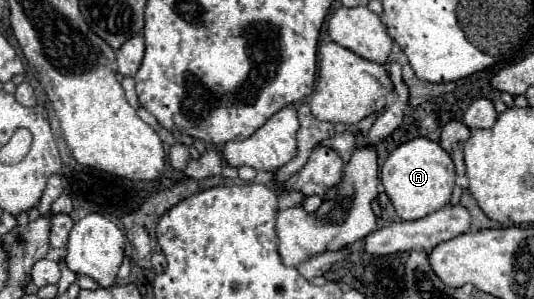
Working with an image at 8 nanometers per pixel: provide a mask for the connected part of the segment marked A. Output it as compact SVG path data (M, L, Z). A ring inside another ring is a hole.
M416 137L400 145L394 153L390 153L380 169L380 181L384 185L384 191L394 203L398 217L404 221L422 219L450 203L454 179L456 171L450 155L440 147L440 143L426 137Z

